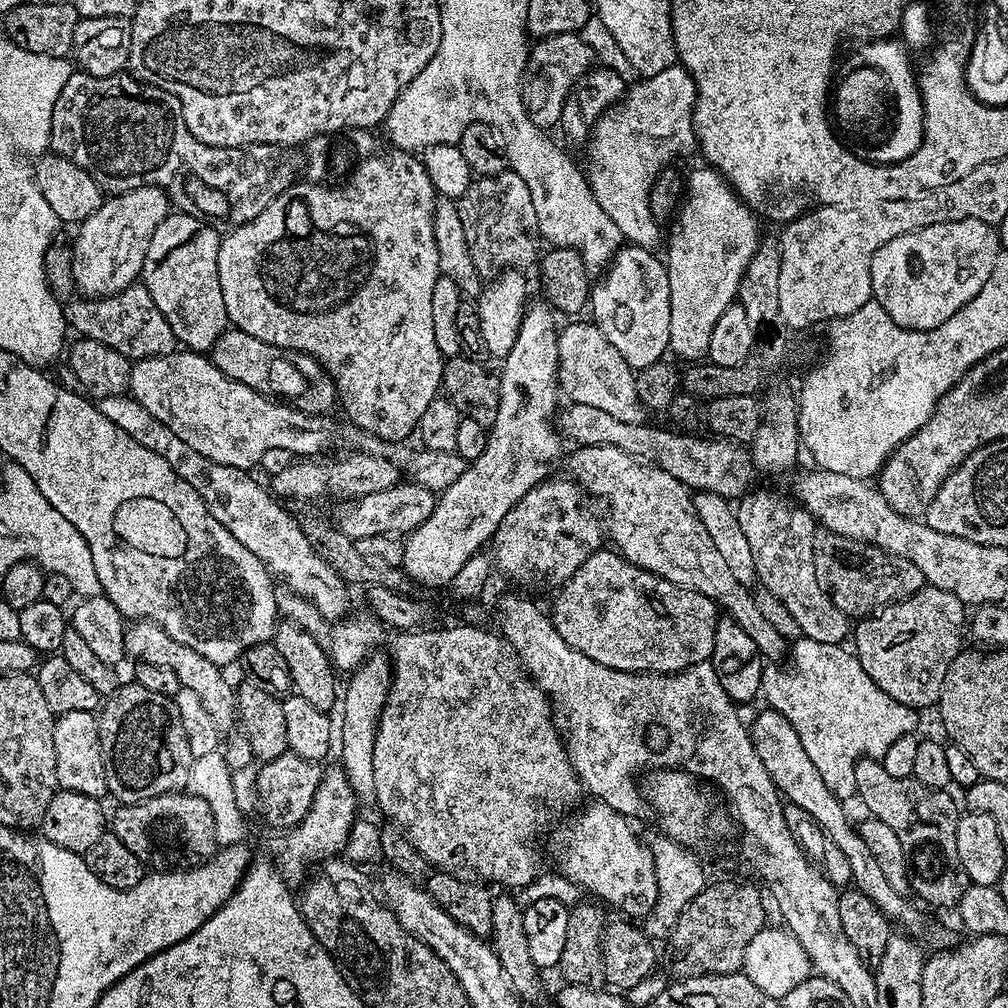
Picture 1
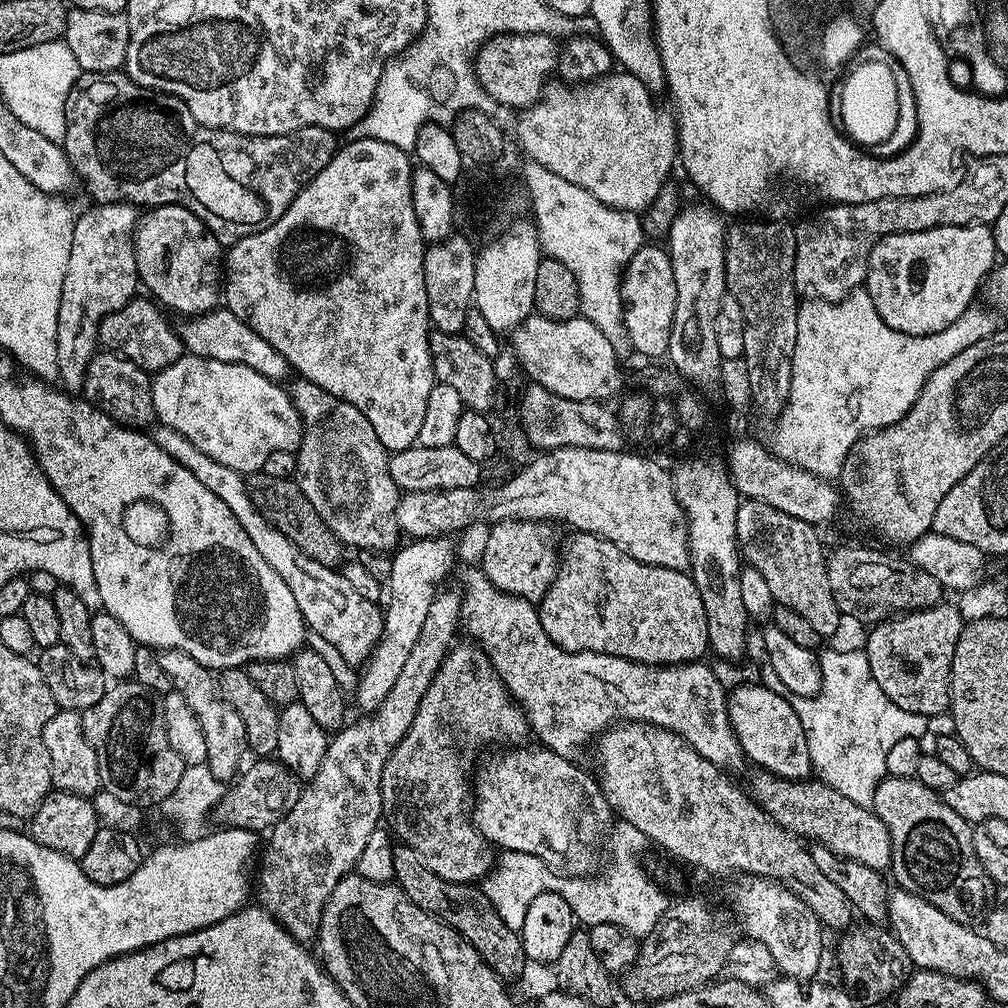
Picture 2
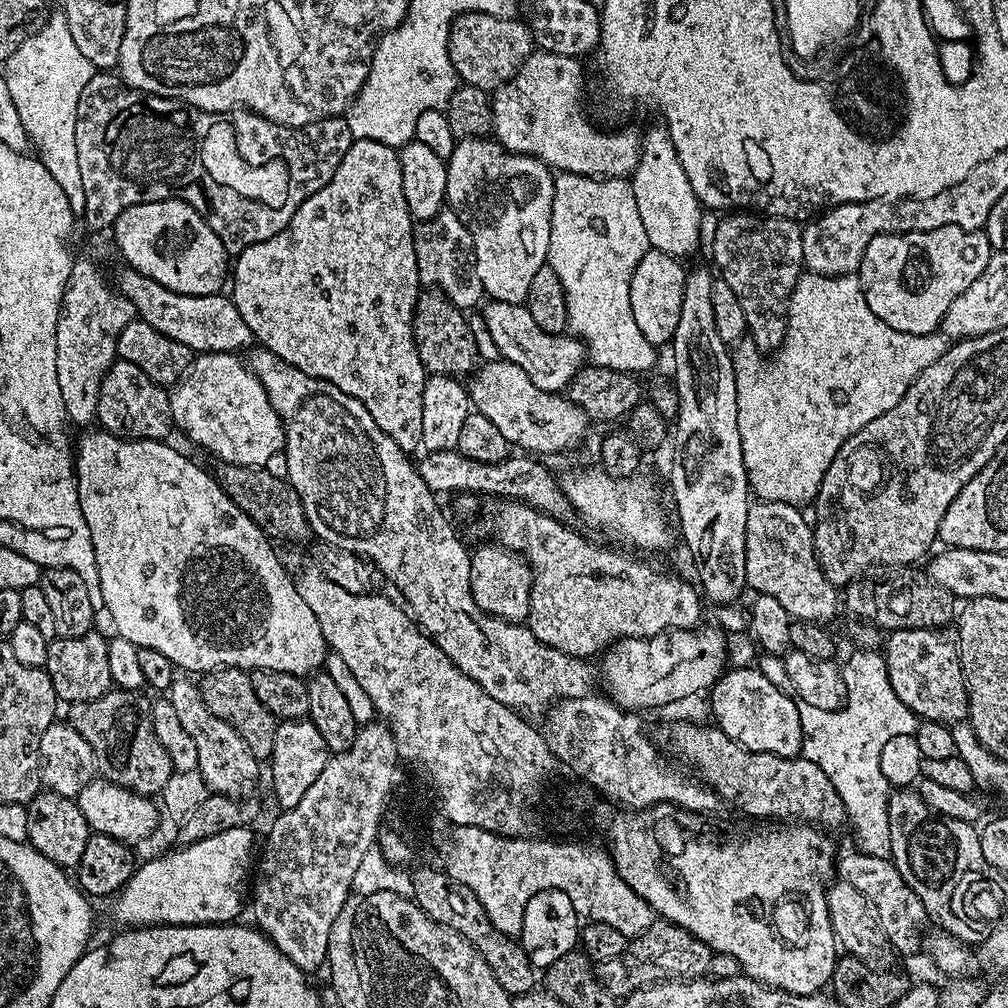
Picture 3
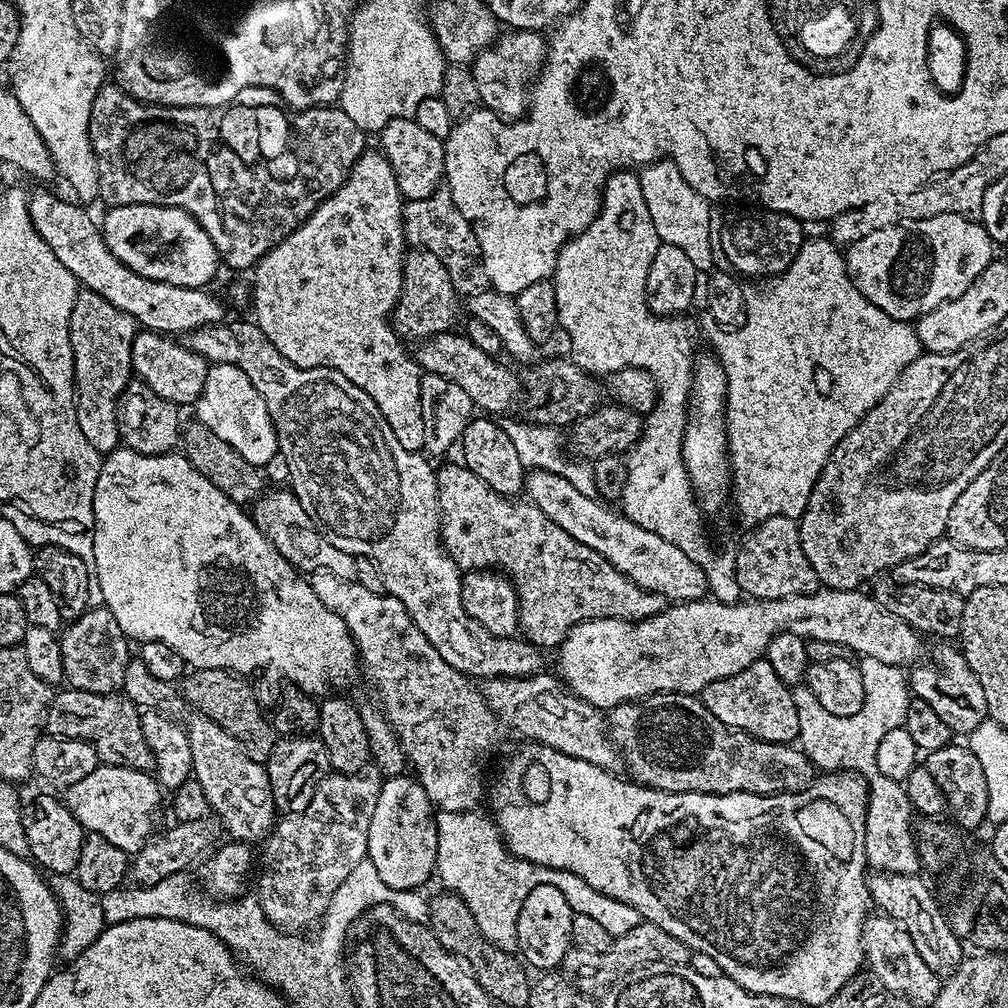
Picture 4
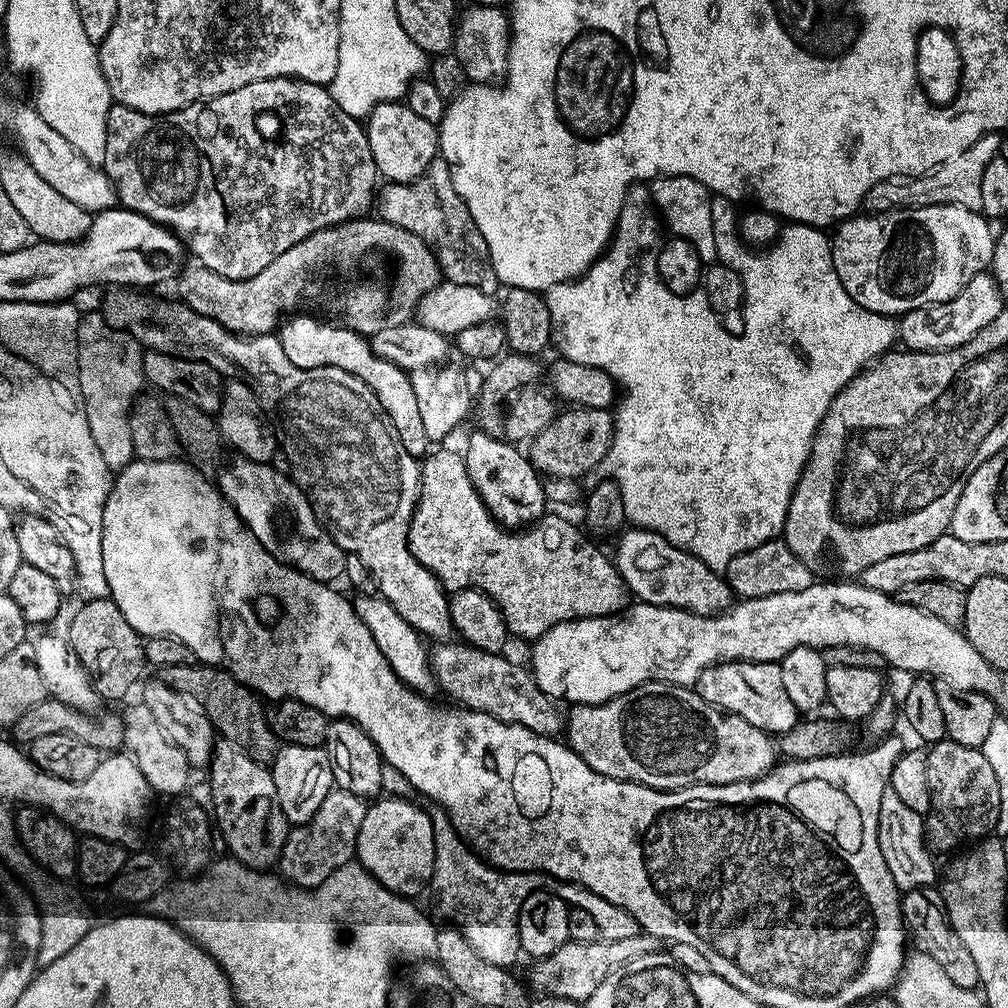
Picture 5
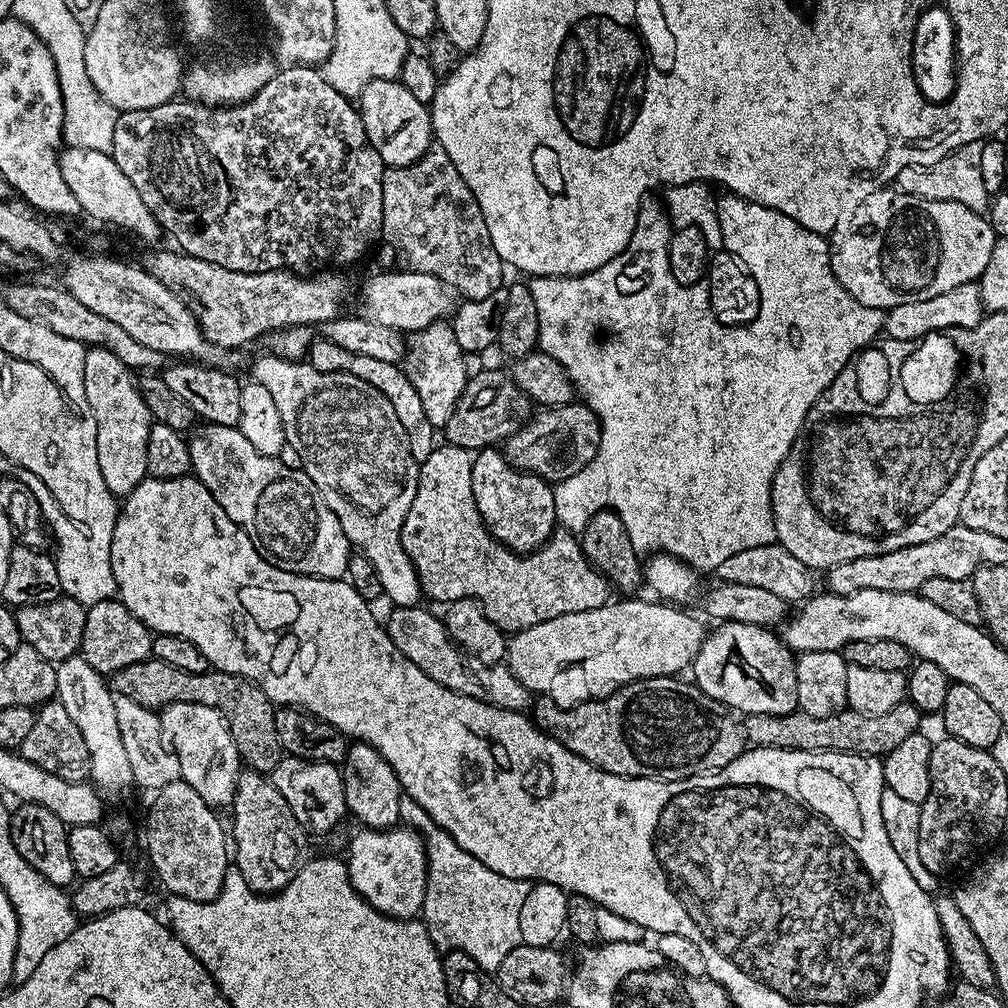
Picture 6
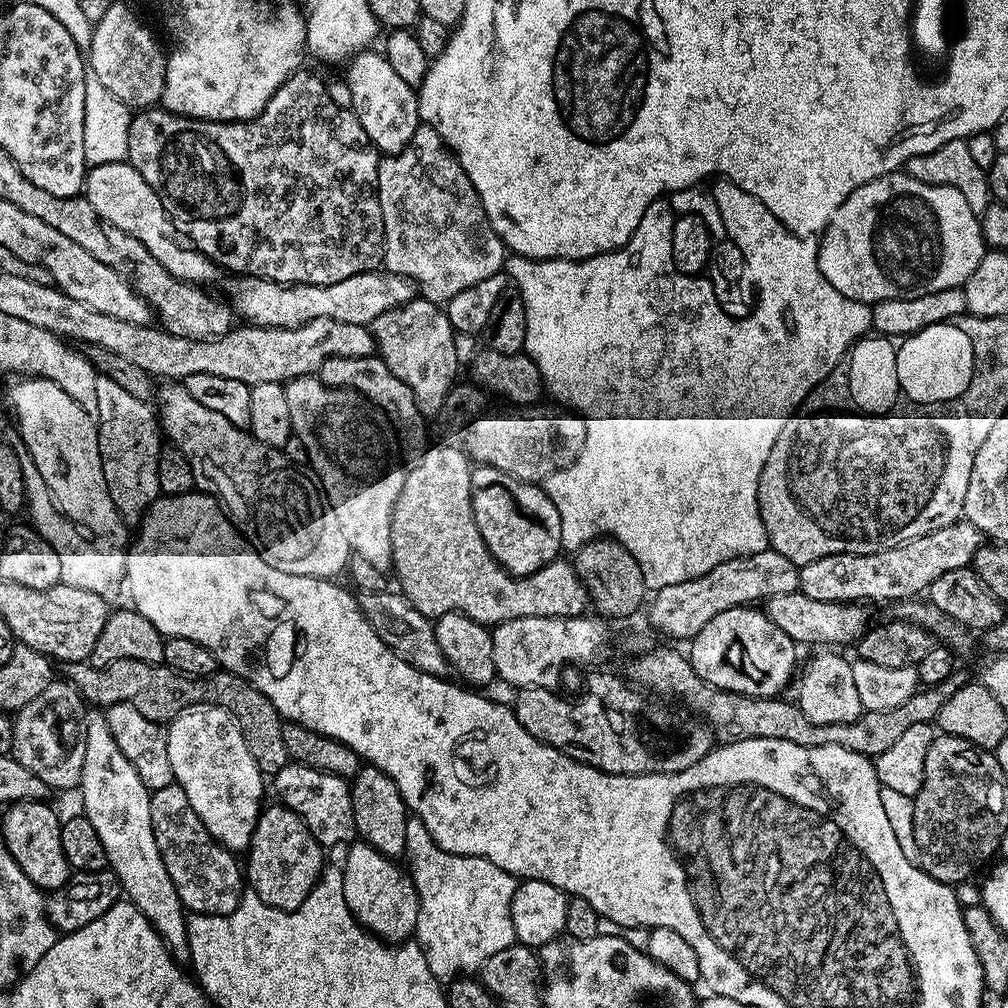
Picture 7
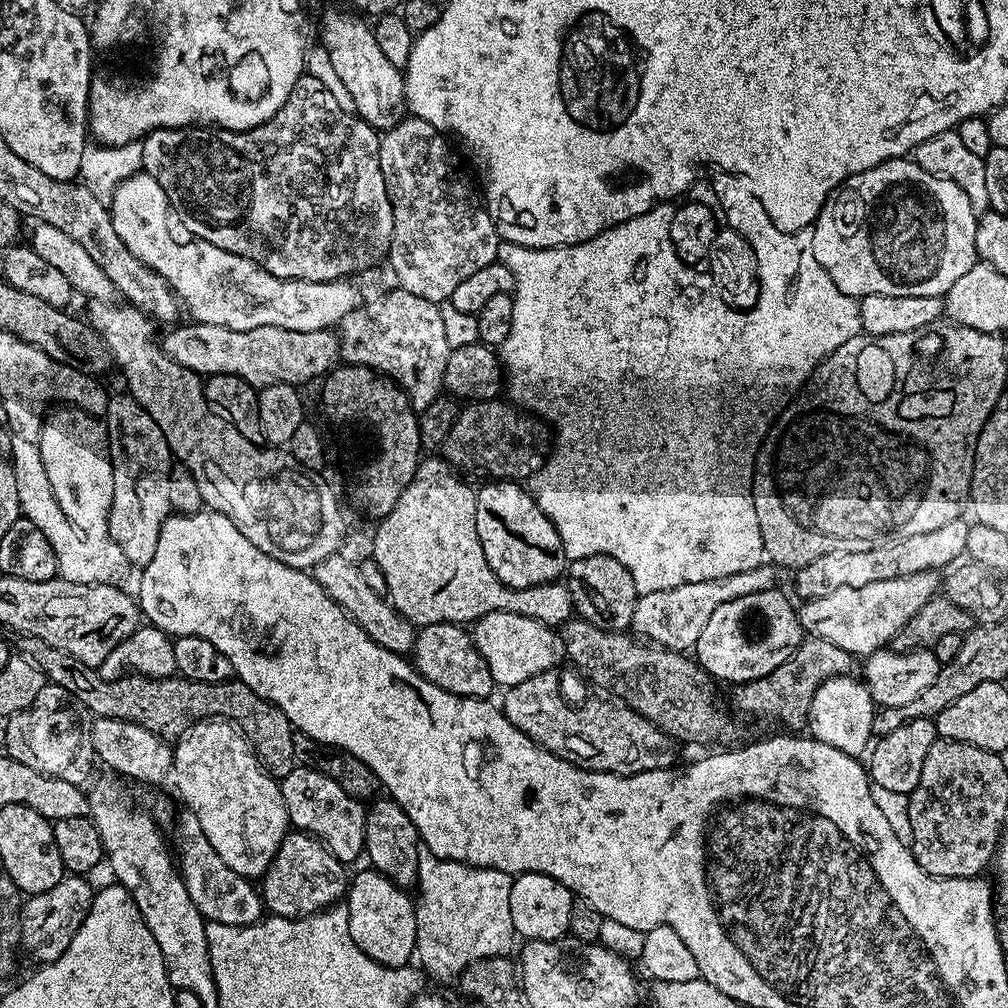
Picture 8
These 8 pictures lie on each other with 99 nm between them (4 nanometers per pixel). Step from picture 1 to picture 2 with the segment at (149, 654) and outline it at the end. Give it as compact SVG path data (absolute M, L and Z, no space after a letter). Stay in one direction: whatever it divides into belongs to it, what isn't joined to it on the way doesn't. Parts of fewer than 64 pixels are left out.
M173 648L163 649L160 661L166 674L170 674L173 689L180 692L182 698L186 698L190 710L194 710L198 723L202 726L202 735L206 738L206 763L212 774L223 782L235 781L245 763L244 752L249 751L246 726L242 726L242 718L238 718L238 714L234 714L234 710L220 696L213 669L190 658L190 654Z

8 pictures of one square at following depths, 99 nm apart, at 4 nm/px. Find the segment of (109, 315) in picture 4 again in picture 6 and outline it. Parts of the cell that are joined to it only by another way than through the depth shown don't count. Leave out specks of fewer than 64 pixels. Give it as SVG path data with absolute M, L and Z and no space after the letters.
M88 348L86 354L86 398L89 399L92 421L96 424L96 445L98 446L98 470L102 470L102 482L113 496L128 496L148 476L146 466L146 442L150 438L150 430L154 423L150 410L146 410L146 402L140 393L140 386L133 369L112 354L108 348Z

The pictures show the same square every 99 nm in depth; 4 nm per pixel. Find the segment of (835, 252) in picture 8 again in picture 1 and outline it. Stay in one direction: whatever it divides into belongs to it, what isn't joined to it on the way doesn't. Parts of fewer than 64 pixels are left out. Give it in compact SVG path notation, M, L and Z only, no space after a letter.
M966 218L958 222L946 222L938 226L926 226L922 230L907 232L890 242L886 242L886 246L879 248L874 254L871 264L868 266L868 279L872 281L873 297L882 306L882 310L886 310L886 314L890 314L893 324L907 328L910 332L934 331L938 326L942 326L942 322L946 322L946 318L954 318L958 314L958 310L962 310L962 306L966 306L966 302L970 302L970 298L974 298L974 294L978 294L978 290L982 290L982 286L987 285L986 278L990 278L990 274L996 268L996 262L1001 259L1001 256L1002 249L1000 247L999 231L993 225L986 222L978 222L974 218Z

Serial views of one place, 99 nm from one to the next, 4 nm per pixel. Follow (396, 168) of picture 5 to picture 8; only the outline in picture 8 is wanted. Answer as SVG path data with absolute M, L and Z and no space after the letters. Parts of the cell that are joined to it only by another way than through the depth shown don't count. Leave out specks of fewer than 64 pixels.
M352 10L328 12L320 20L320 40L324 43L328 64L332 67L337 82L344 87L343 95L345 97L348 95L352 99L351 107L356 115L372 128L387 130L394 127L406 115L404 73L382 55L378 38L374 38L372 28L363 22L365 23Z

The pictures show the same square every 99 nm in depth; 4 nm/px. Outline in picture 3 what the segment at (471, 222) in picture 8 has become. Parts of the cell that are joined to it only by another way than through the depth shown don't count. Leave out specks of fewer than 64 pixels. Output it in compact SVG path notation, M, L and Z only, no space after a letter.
M447 206L441 208L434 218L419 221L413 227L412 237L421 285L440 289L445 298L461 310L472 310L468 308L476 303L479 305L485 299L482 278L478 278L474 238L468 225L461 222L456 212Z

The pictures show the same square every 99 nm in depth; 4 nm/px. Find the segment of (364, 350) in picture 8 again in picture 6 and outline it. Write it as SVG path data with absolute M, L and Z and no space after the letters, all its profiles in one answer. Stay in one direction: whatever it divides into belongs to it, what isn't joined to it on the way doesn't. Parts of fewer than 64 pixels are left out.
M437 322L407 337L402 367L414 390L418 390L418 398L422 398L422 410L426 410L426 418L437 430L443 429L444 424L449 421L469 380L464 354L458 341L454 339L454 330L448 322Z

